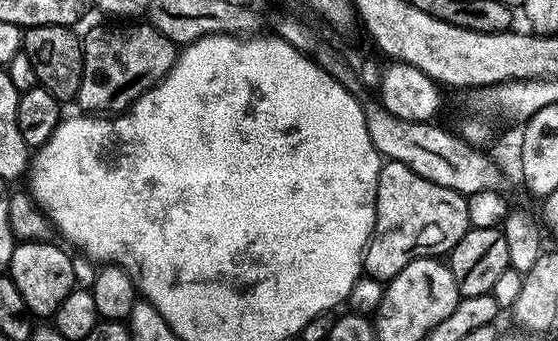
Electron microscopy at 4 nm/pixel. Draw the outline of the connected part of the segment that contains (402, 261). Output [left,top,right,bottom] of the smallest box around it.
[364,160,469,281]

